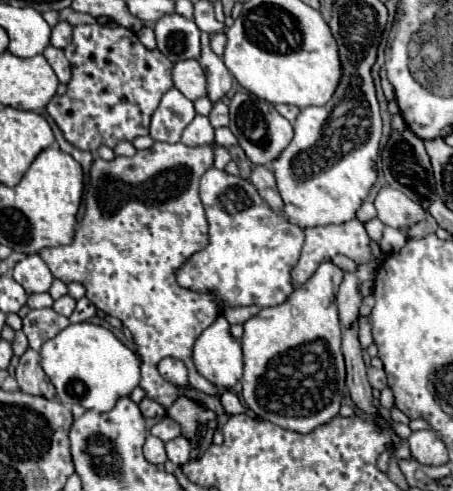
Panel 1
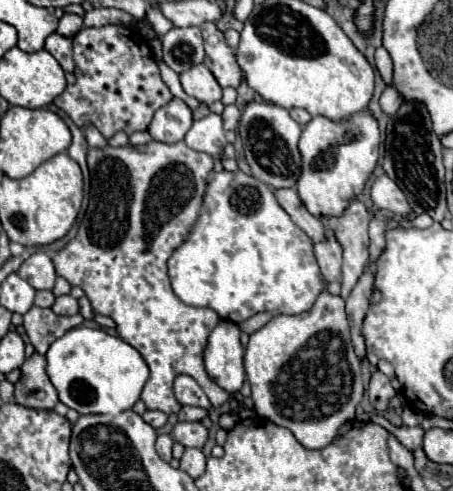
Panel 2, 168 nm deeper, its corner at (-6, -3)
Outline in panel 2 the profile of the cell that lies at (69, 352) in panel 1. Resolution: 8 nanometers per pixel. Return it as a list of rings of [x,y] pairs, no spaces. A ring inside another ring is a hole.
[[[75,327],[51,343],[47,351],[47,375],[59,393],[59,401],[81,415],[117,415],[131,409],[149,379],[149,367],[129,343],[103,329]]]

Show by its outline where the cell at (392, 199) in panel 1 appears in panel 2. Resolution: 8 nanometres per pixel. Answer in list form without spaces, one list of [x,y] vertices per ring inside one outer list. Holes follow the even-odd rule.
[[[381,175],[373,187],[371,187],[371,199],[377,205],[377,209],[391,211],[397,217],[411,215],[411,207],[407,203],[407,197],[399,189],[395,181],[391,181],[387,175]]]

